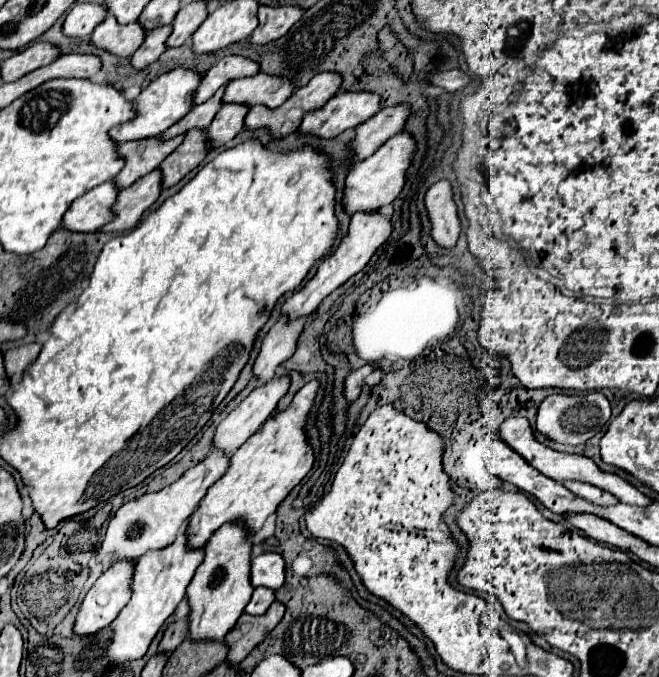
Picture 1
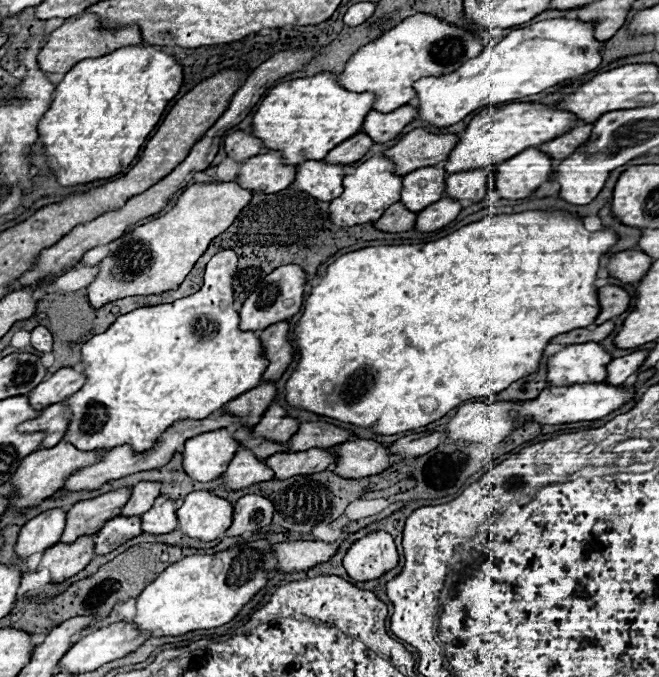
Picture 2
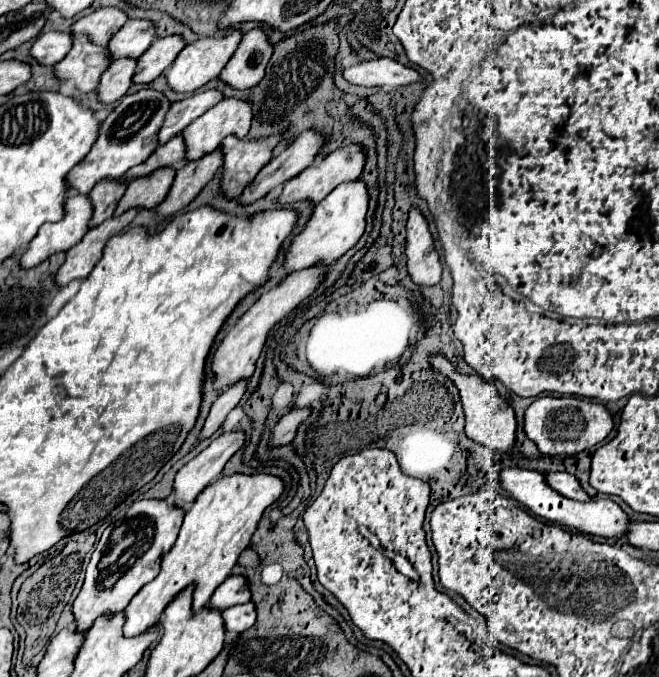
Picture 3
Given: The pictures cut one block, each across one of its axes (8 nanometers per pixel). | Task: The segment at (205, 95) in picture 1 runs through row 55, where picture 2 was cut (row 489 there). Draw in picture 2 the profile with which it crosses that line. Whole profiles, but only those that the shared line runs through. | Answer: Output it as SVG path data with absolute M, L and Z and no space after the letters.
M242 448L236 452L234 460L230 462L228 470L224 472L224 478L226 478L226 488L240 490L240 488L252 486L256 482L272 480L274 472L272 472L272 468L264 466L264 458L258 458L252 450Z

